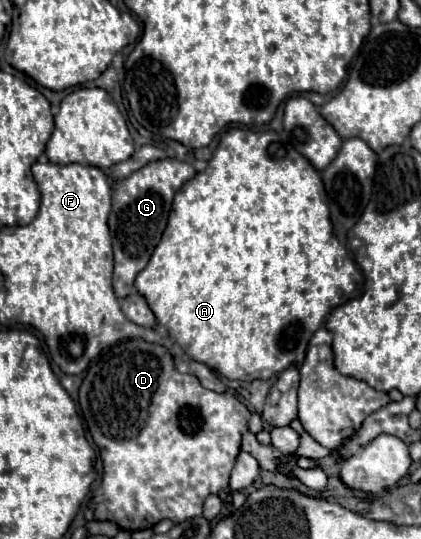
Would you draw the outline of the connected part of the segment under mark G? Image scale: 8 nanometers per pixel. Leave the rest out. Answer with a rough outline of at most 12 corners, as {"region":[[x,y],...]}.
{"region":[[148,163],[112,187],[114,293],[126,297],[194,175]]}

